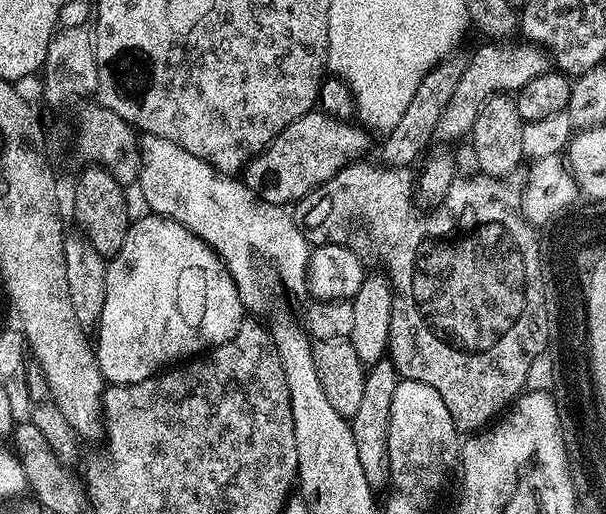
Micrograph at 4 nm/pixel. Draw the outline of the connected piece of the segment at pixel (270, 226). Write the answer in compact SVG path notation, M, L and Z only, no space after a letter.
M143 134L139 150L143 167L139 169L137 184L141 192L145 192L145 200L149 200L151 213L160 214L162 218L172 218L177 224L189 228L189 232L196 234L215 251L215 255L227 265L244 311L251 313L252 310L255 313L252 315L259 316L267 306L267 294L263 291L267 286L267 262L263 258L271 258L280 280L289 289L302 291L306 287L307 261L311 258L312 247L294 217L284 207L262 202L238 177L219 173L205 160L193 156L193 152L185 152L185 148L173 144L173 140L165 140L156 134Z

